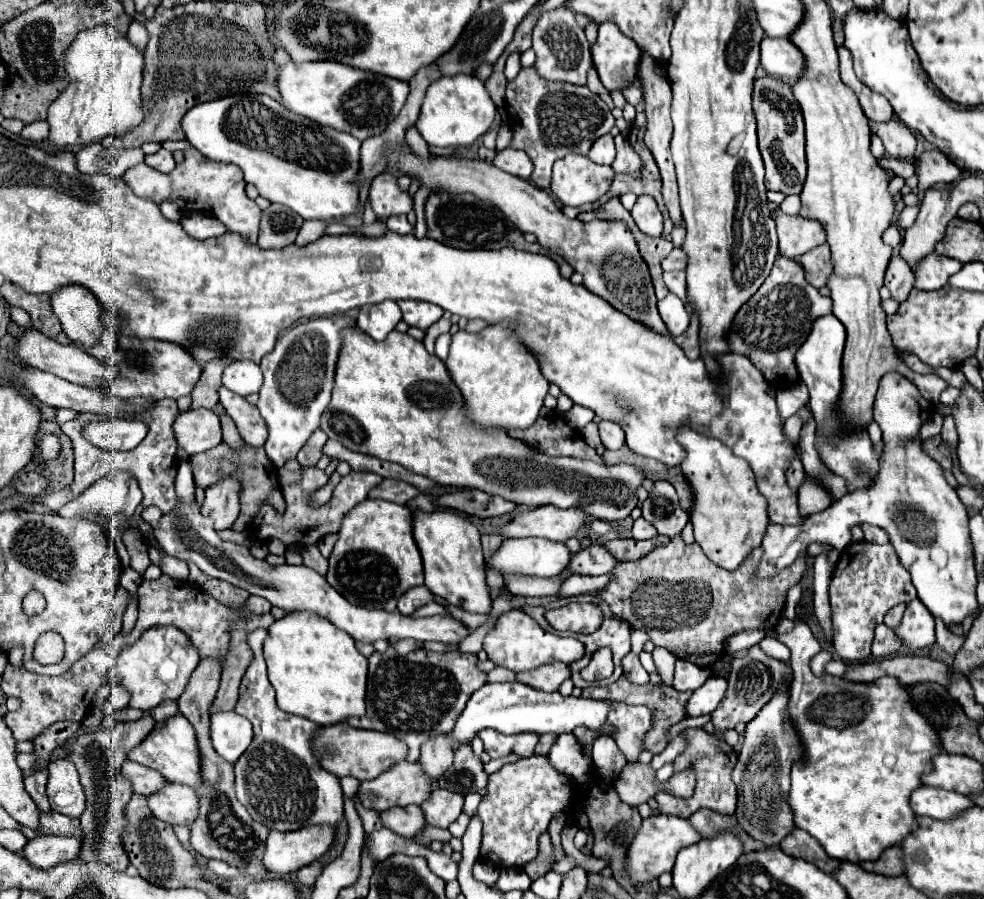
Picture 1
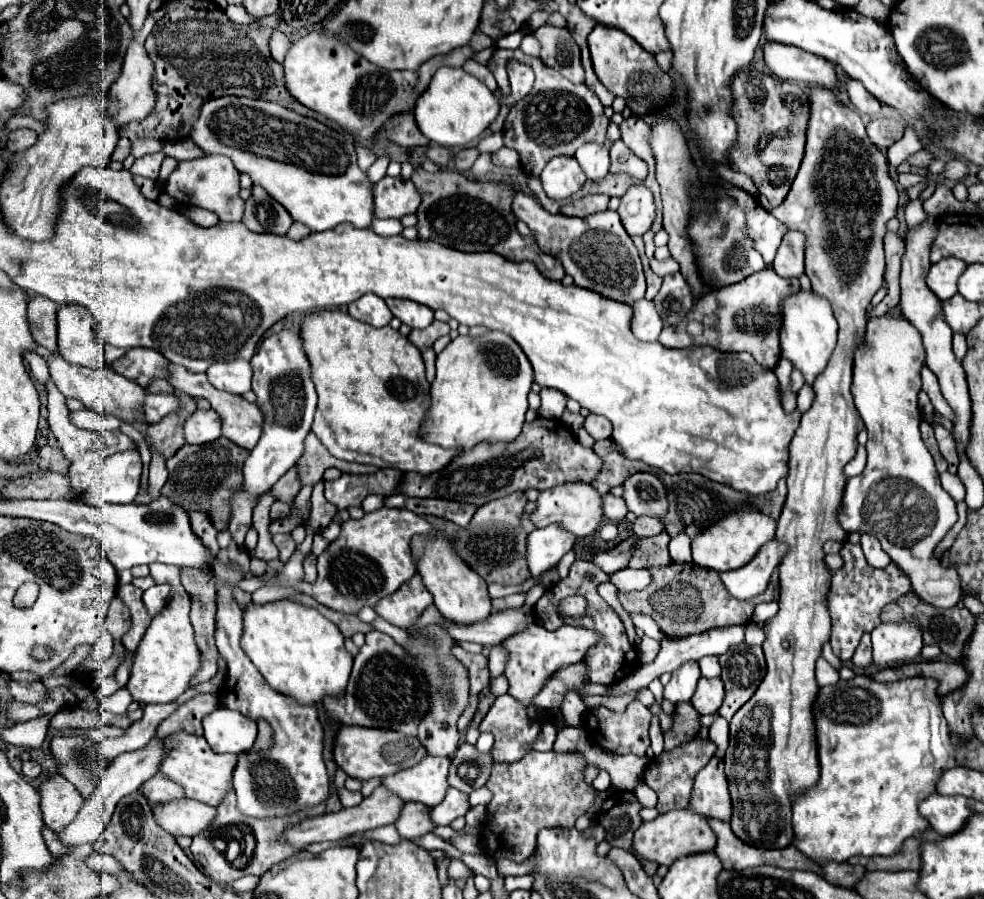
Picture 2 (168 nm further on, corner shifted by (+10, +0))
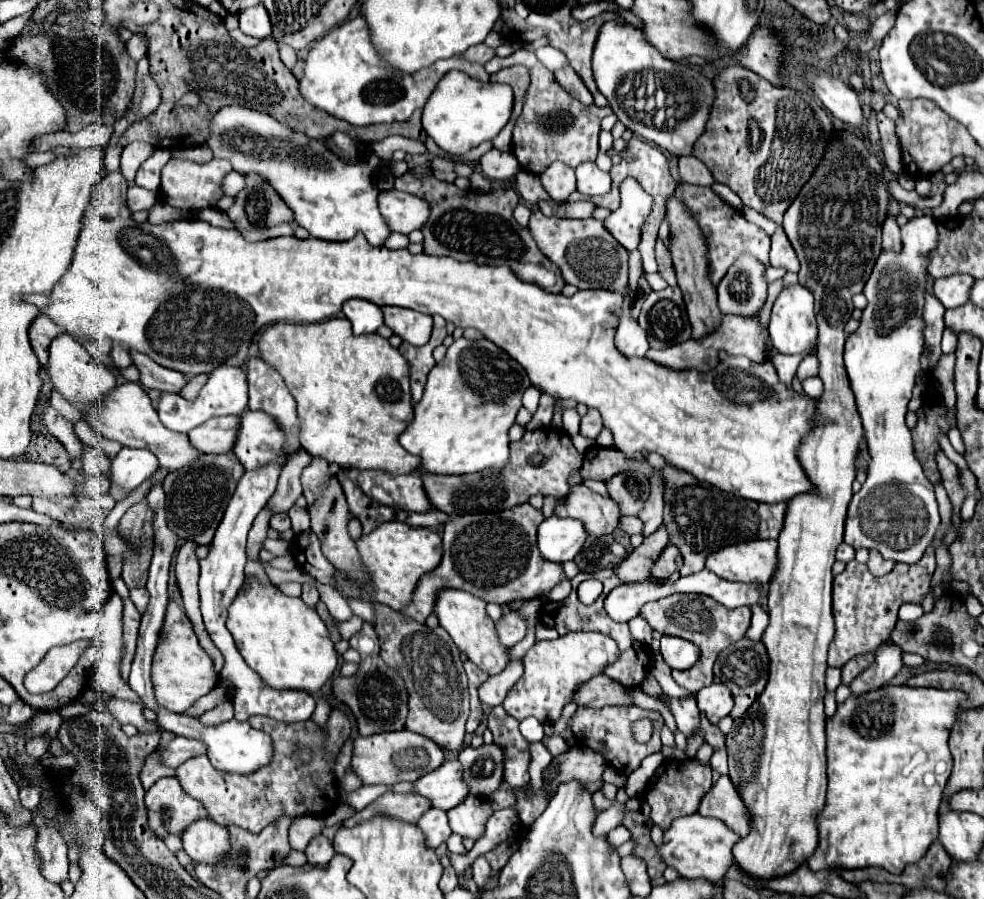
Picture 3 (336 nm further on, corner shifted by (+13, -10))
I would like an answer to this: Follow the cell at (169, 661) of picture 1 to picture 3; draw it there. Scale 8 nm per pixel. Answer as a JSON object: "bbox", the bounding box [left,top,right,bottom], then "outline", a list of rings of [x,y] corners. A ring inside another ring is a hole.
{"bbox":[151,600,219,714],"outline":[[[175,600],[169,602],[165,622],[163,622],[163,638],[157,644],[155,656],[153,656],[153,668],[151,668],[151,678],[155,686],[155,696],[157,704],[165,706],[171,712],[183,714],[187,708],[191,708],[201,696],[211,692],[217,686],[219,674],[213,668],[213,660],[209,654],[201,648],[197,634],[193,626],[189,624],[189,618],[185,612],[179,608]]]}

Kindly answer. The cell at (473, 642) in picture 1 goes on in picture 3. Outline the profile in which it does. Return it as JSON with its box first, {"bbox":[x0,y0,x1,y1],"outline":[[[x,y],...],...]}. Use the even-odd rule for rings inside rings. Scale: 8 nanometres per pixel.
{"bbox":[339,616,363,640],"outline":[[[351,616],[347,622],[339,622],[339,632],[345,640],[349,640],[361,628],[361,624],[363,624],[363,620],[359,616]]]}

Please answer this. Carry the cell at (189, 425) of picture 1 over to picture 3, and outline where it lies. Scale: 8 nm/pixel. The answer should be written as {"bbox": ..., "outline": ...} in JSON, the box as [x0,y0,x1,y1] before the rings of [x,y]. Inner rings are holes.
{"bbox":[189,416,239,454],"outline":[[[217,416],[189,432],[191,444],[203,454],[223,454],[233,450],[239,432],[239,416]]]}

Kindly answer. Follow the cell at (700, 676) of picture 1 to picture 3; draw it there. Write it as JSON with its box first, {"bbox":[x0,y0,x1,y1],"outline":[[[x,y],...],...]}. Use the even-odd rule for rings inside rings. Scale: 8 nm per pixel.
{"bbox":[667,698,699,738],"outline":[[[671,698],[667,700],[667,706],[671,708],[679,730],[689,738],[691,732],[699,728],[699,708],[695,698]]]}

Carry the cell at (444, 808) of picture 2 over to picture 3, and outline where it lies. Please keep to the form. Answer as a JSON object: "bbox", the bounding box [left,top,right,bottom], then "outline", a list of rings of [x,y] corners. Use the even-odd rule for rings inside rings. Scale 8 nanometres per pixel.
{"bbox":[447,796,493,840],"outline":[[[469,796],[455,810],[447,812],[451,830],[463,838],[473,838],[473,840],[481,838],[491,814],[493,814],[491,802],[481,796]]]}

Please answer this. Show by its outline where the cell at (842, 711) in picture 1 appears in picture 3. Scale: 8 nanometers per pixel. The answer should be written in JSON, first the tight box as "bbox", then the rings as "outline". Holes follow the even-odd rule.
{"bbox":[807,684,967,874],"outline":[[[887,684],[883,688],[873,690],[871,694],[863,694],[857,698],[847,698],[843,704],[837,706],[837,714],[826,721],[826,758],[828,788],[825,810],[819,816],[819,846],[813,856],[807,860],[813,872],[827,870],[827,868],[865,868],[865,866],[879,866],[889,870],[891,874],[901,874],[907,864],[919,862],[931,842],[939,836],[939,806],[943,798],[943,788],[949,780],[953,758],[949,752],[949,734],[957,724],[957,716],[961,712],[961,702],[967,698],[961,690],[939,690],[939,688],[911,688],[911,686],[893,686]]]}

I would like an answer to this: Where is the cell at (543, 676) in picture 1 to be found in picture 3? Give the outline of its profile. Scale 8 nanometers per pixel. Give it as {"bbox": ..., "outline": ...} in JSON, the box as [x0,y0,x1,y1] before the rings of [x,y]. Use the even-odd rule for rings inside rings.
{"bbox":[573,674,633,708],"outline":[[[599,674],[591,678],[587,684],[575,692],[573,702],[577,706],[589,706],[589,708],[603,708],[603,706],[633,706],[631,692],[633,686],[623,686],[611,678],[605,678],[605,674]]]}

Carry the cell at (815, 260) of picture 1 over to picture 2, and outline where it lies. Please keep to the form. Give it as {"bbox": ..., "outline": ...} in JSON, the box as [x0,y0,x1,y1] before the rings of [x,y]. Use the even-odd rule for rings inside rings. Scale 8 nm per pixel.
{"bbox":[772,232,806,278],"outline":[[[788,232],[778,248],[772,268],[782,278],[800,278],[804,274],[804,246],[806,236],[802,232]]]}

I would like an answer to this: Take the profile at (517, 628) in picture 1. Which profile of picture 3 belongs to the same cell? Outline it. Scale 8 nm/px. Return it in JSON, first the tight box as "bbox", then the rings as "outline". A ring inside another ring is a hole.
{"bbox":[503,632,617,724],"outline":[[[571,632],[551,642],[537,640],[525,654],[525,672],[507,694],[503,708],[517,720],[533,716],[543,724],[555,724],[561,718],[565,704],[573,700],[573,694],[579,690],[579,686],[591,680],[595,674],[601,674],[605,666],[609,666],[617,658],[617,642],[611,636],[599,632]]]}

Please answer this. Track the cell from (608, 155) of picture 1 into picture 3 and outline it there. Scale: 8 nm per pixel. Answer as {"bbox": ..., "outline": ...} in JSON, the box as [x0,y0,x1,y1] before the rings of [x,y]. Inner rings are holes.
{"bbox":[575,162,611,196],"outline":[[[583,162],[575,168],[577,174],[577,192],[587,196],[607,194],[611,188],[611,176],[597,168],[595,162]]]}

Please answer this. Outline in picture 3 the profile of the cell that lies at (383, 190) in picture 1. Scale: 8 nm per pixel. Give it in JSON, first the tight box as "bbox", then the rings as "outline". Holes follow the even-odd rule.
{"bbox":[379,188,431,234],"outline":[[[395,188],[379,194],[379,210],[385,216],[389,228],[399,234],[421,230],[431,214],[427,200],[407,192],[399,192]]]}

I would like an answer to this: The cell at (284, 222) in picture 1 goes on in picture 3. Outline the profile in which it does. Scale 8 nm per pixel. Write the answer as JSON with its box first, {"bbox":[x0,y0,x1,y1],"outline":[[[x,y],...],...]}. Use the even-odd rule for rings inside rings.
{"bbox":[227,174,293,230],"outline":[[[249,174],[245,178],[245,188],[235,196],[227,216],[239,230],[277,226],[293,220],[293,212],[279,198],[279,194],[271,190],[271,184],[259,178],[259,174]]]}

